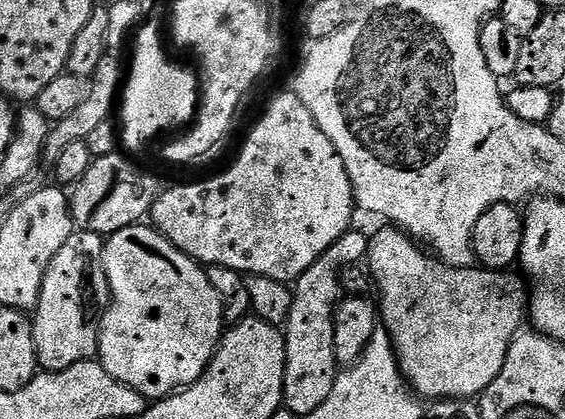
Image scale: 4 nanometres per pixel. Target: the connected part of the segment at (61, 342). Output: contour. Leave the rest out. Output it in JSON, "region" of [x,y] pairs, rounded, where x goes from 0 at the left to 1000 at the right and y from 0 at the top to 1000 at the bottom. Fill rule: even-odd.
{"region":[[[136,549],[122,566],[119,582],[112,582],[112,592],[97,601],[97,621],[90,621],[90,630],[80,642],[69,716],[55,749],[65,869],[74,885],[117,883],[142,864],[172,854],[179,754],[186,747],[186,733],[193,728],[193,680],[182,640],[184,599],[186,568],[181,561],[159,549]]]}

